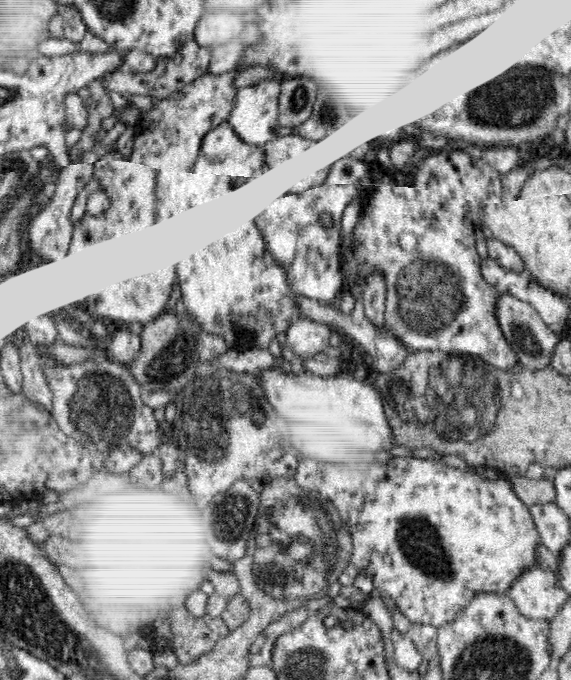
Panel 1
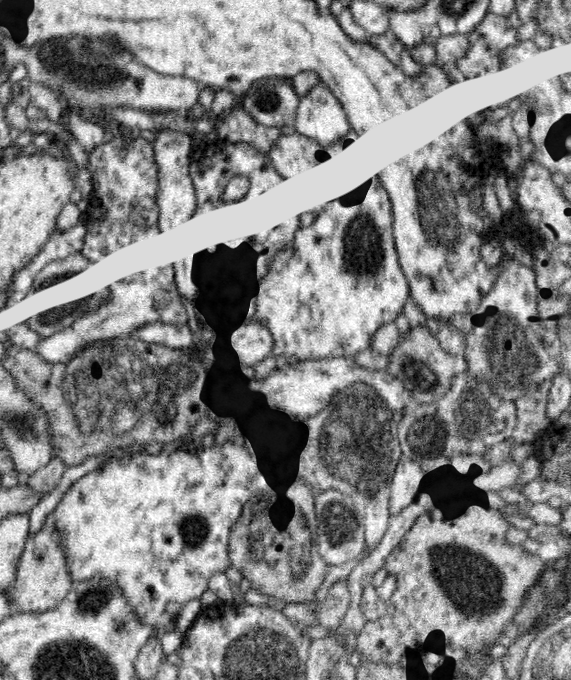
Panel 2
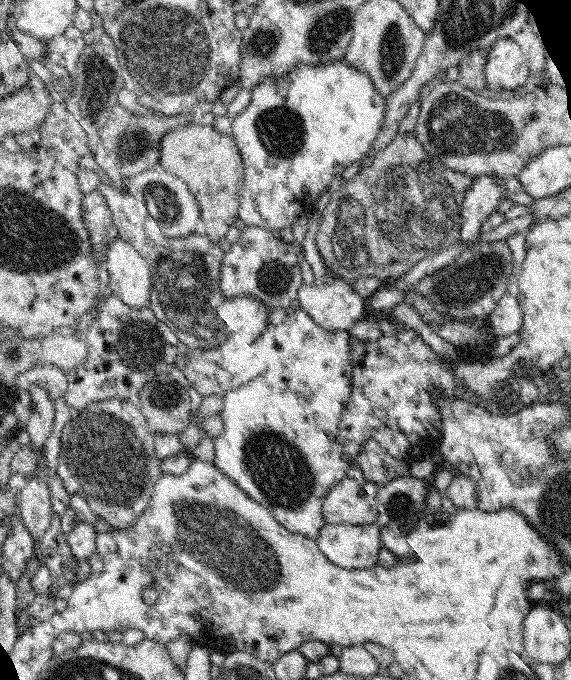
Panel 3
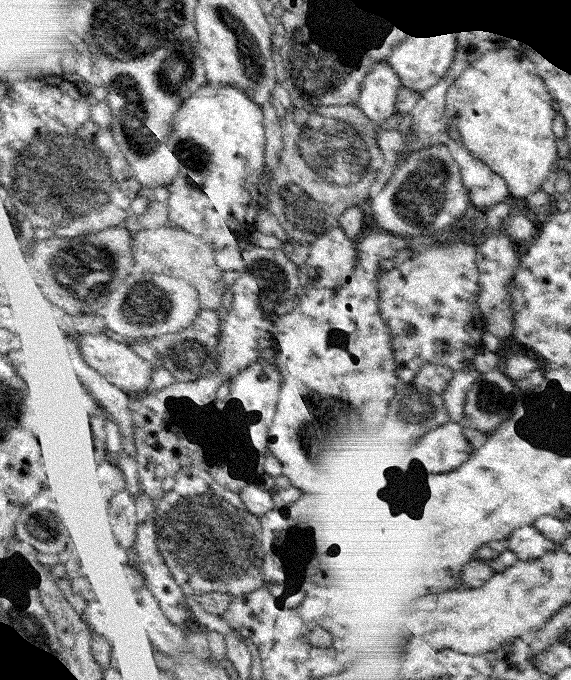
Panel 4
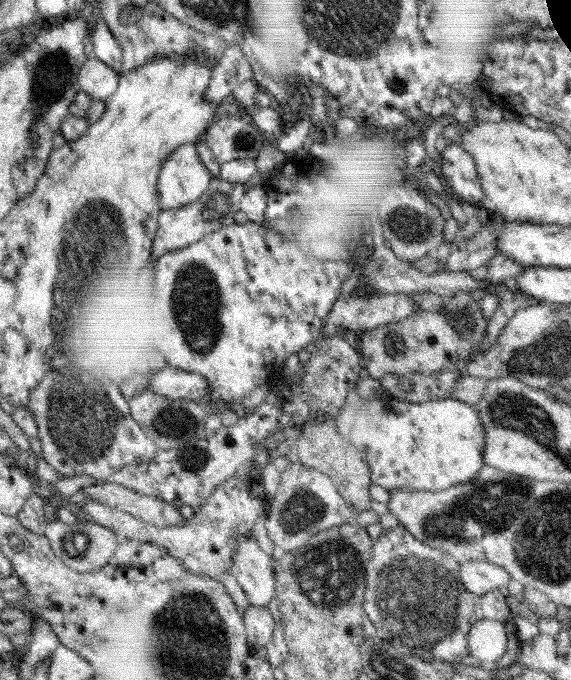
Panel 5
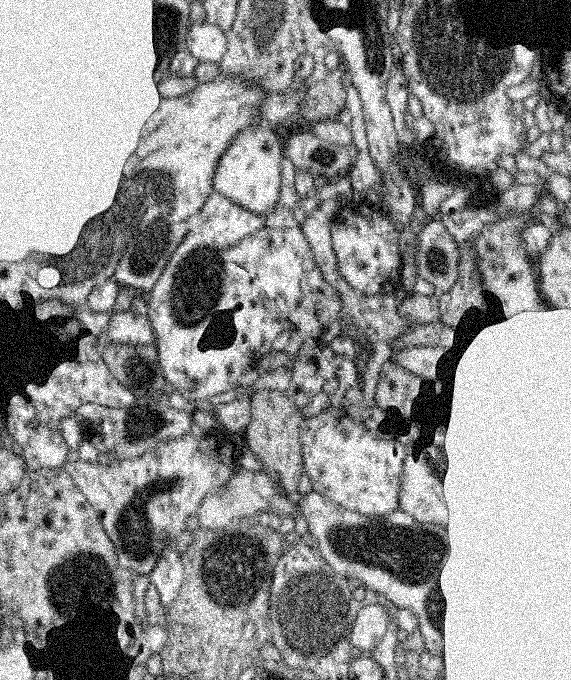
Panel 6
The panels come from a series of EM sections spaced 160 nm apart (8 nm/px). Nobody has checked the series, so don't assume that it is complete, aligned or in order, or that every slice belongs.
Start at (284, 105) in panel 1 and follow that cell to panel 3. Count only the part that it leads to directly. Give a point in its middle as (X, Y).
(395, 512)

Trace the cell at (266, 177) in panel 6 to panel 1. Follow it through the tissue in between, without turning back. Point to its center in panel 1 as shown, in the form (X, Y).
(254, 115)

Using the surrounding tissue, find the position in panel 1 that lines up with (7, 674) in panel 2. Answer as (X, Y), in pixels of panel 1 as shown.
(556, 668)

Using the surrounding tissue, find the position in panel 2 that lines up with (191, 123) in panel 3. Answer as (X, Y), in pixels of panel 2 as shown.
(269, 583)

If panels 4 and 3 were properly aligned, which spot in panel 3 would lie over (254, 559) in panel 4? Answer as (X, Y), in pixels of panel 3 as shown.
(132, 498)

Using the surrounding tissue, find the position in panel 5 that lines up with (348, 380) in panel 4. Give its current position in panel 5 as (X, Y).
(238, 274)

